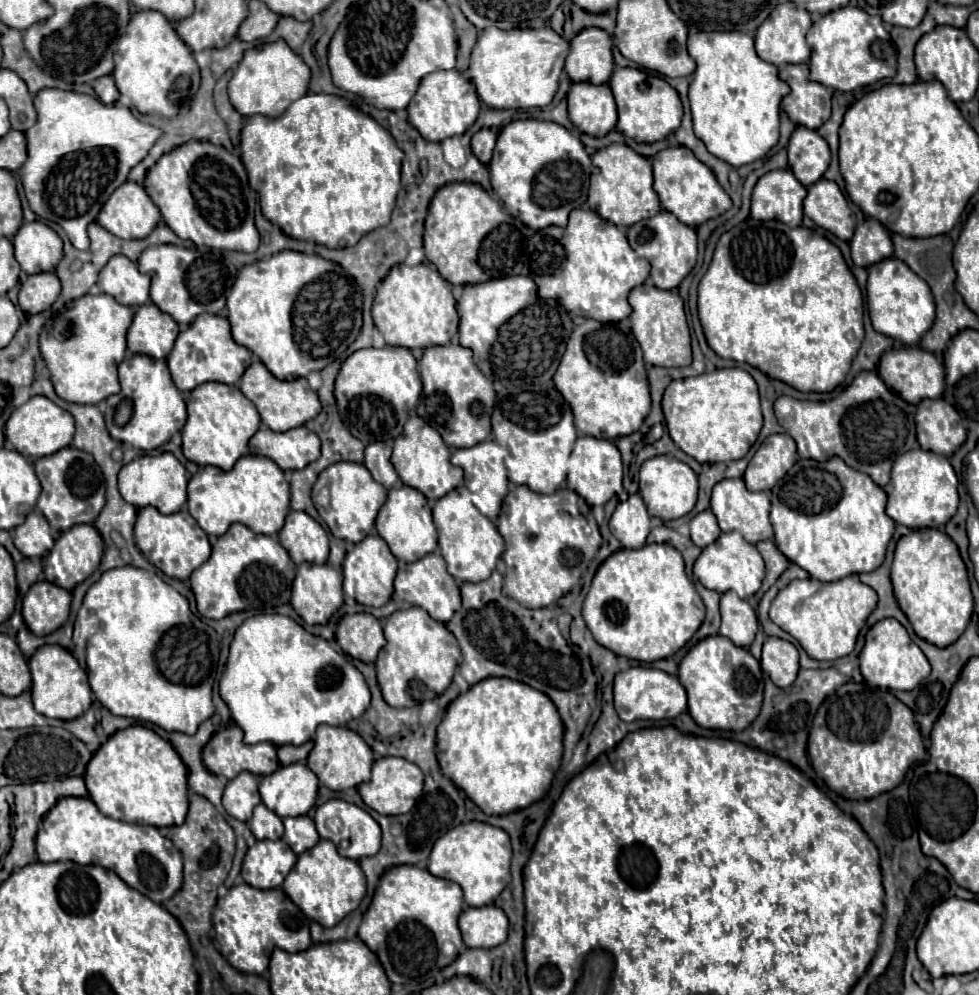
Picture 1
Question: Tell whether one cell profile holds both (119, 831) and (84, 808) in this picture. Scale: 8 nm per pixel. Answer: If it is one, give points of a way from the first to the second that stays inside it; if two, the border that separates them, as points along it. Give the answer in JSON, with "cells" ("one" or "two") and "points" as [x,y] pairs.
{"cells":"one","points":[[115,827],[90,824]]}

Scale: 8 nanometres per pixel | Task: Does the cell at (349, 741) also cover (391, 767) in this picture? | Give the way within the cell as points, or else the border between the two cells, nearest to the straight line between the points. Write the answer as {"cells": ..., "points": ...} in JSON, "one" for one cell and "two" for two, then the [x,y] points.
{"cells":"two","points":[[357,788],[360,784],[362,784],[362,782],[370,781],[372,768],[376,757]]}

